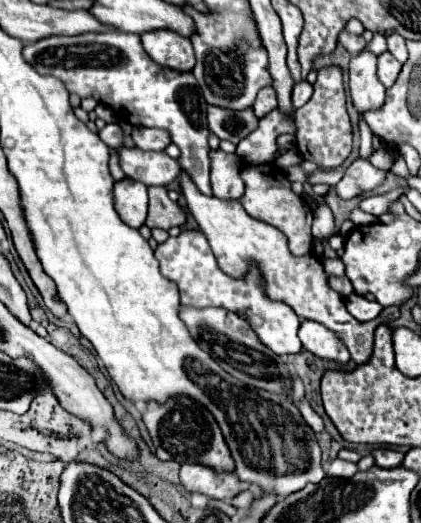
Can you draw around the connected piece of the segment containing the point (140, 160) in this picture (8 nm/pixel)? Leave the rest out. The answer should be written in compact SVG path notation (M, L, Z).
M120 147L120 167L122 171L144 185L164 185L168 187L180 173L178 159L170 159L164 151L140 151Z

